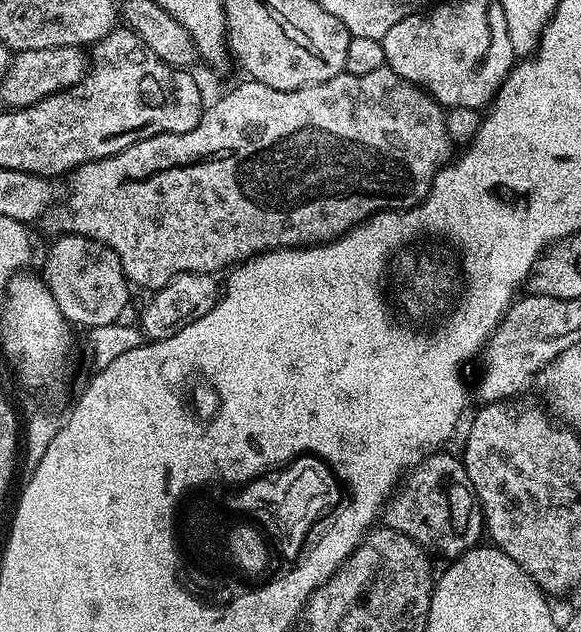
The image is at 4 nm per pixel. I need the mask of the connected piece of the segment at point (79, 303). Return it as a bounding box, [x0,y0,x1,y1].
[40,235,129,329]

